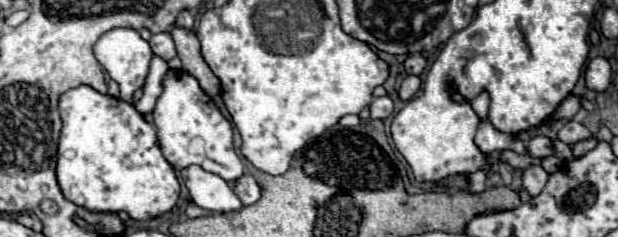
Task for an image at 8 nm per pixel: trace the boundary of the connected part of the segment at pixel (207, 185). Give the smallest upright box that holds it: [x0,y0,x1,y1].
[180,166,242,214]

